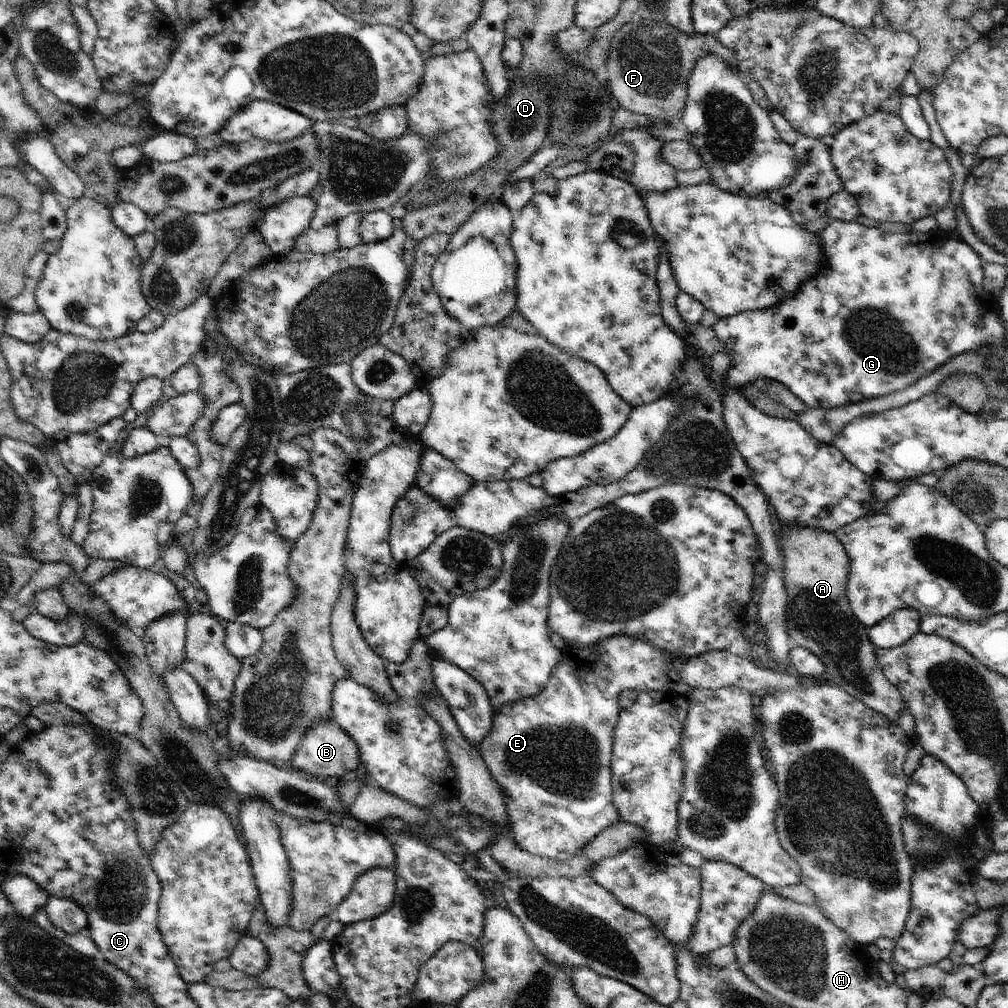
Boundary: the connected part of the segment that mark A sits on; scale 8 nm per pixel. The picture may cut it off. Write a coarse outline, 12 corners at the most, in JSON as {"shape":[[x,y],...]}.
{"shape":[[780,532],[785,625],[842,690],[899,721],[905,706],[851,611],[844,545]]}

